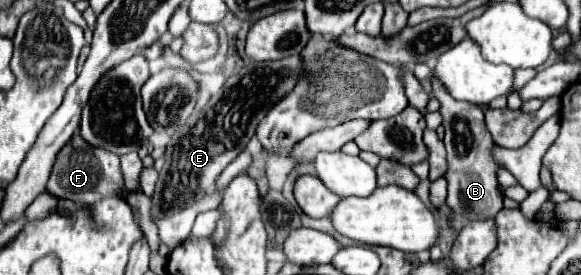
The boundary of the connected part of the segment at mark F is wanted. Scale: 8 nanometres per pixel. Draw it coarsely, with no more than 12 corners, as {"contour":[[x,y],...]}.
{"contour":[[73,134],[47,192],[93,204],[125,196],[119,156]]}

